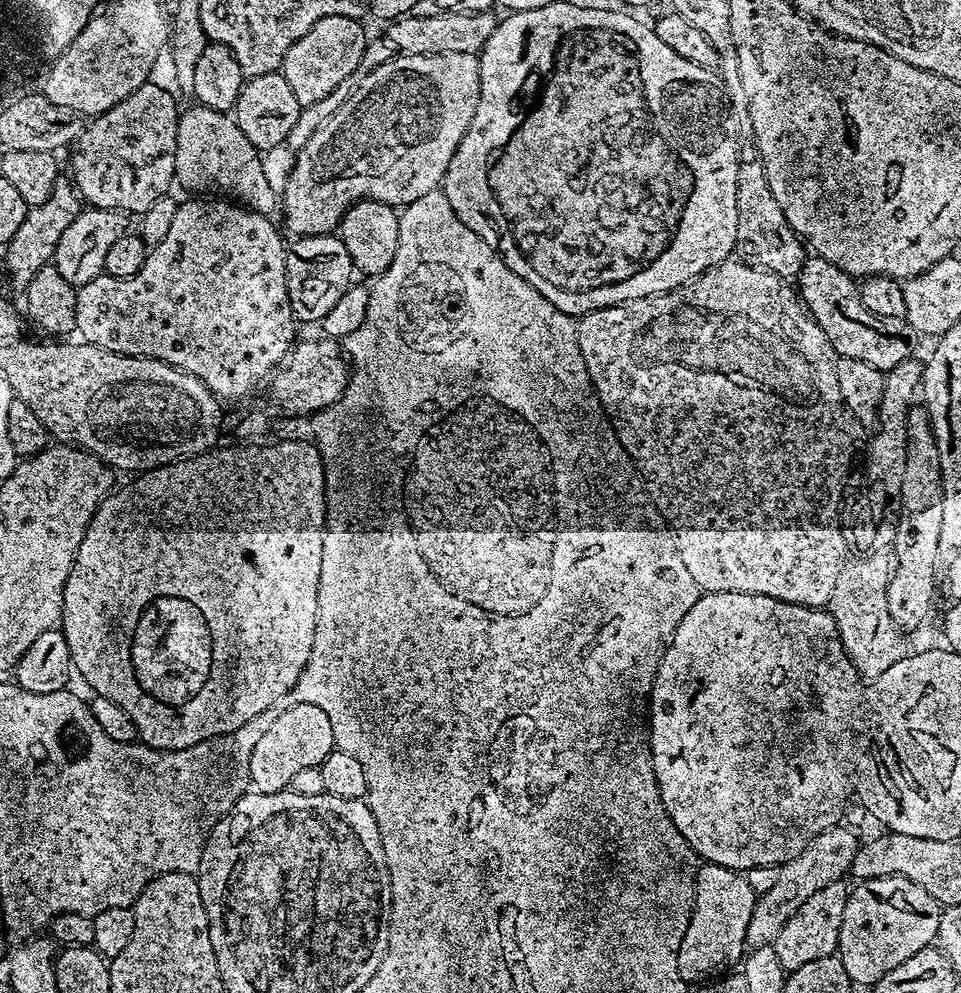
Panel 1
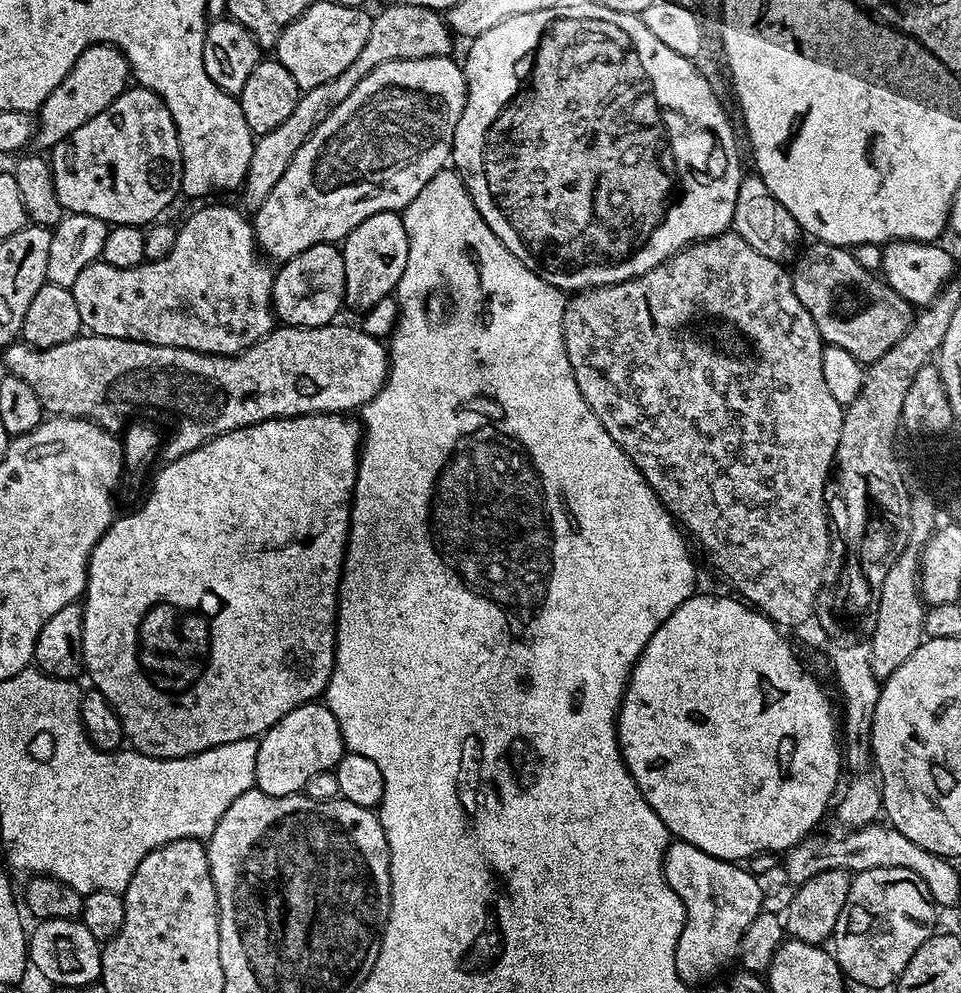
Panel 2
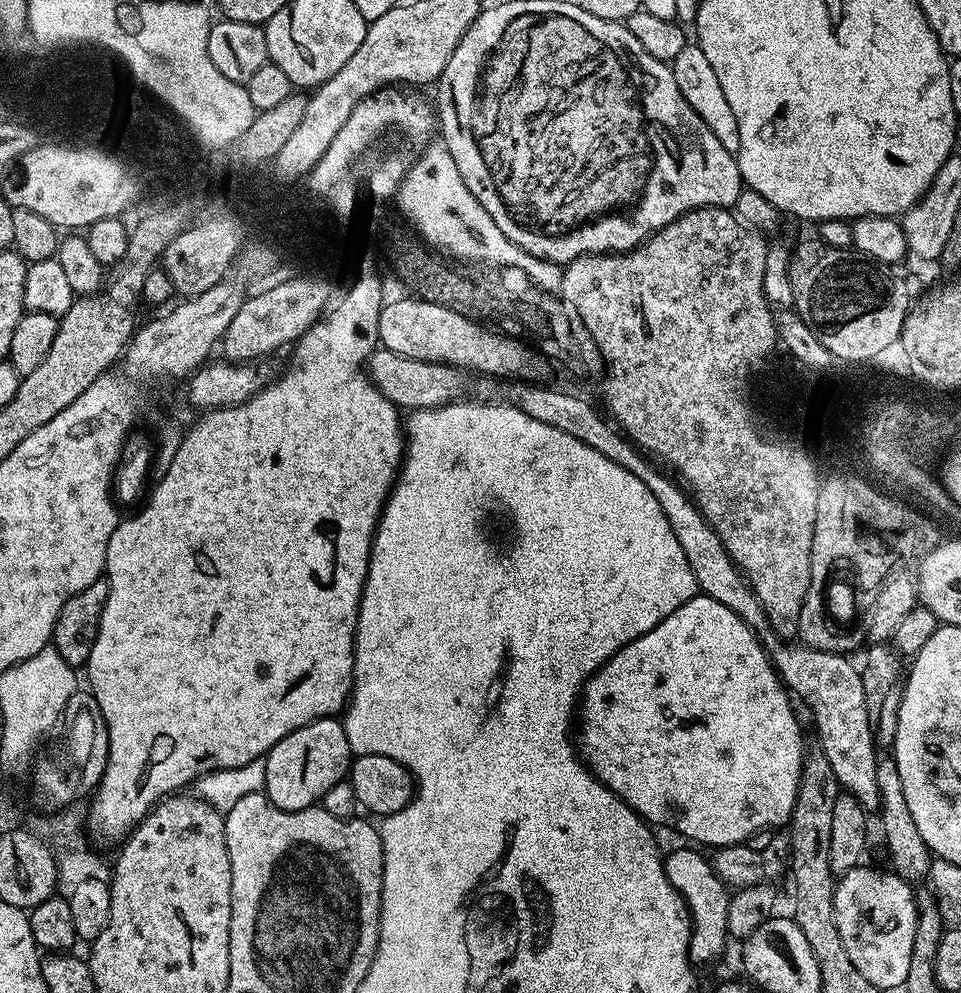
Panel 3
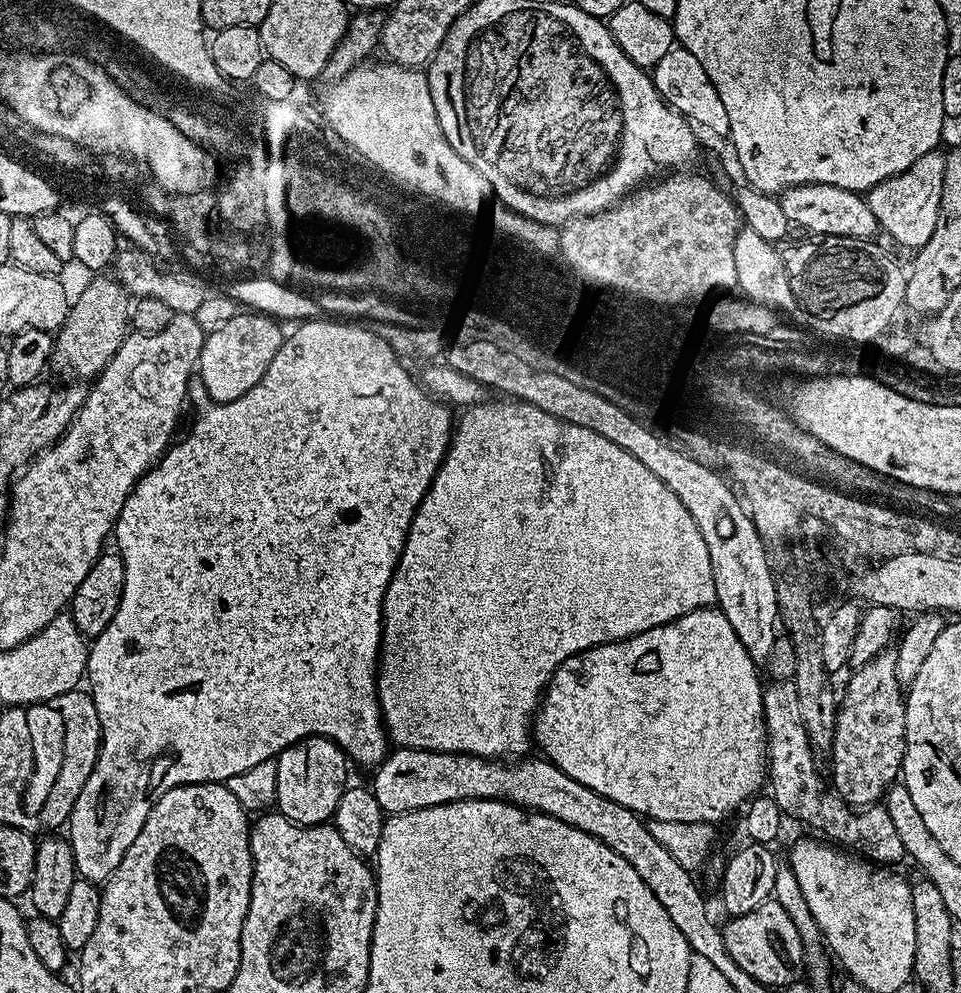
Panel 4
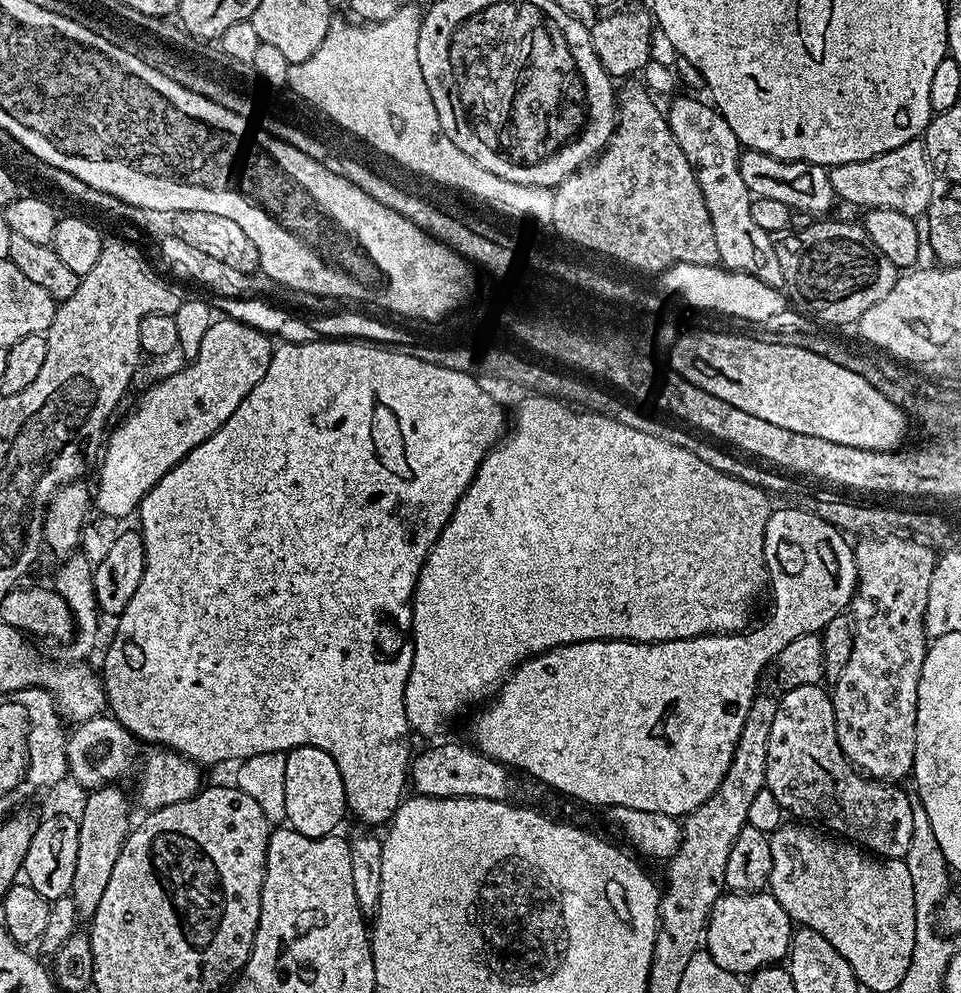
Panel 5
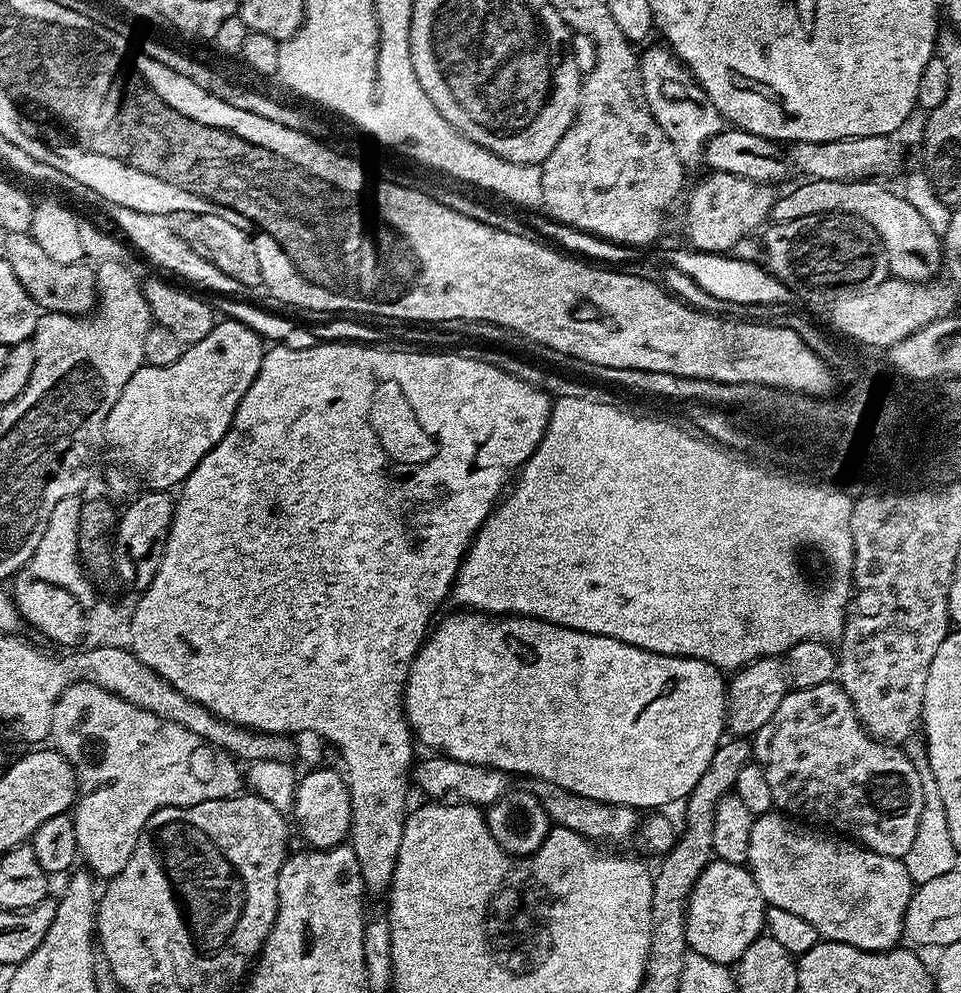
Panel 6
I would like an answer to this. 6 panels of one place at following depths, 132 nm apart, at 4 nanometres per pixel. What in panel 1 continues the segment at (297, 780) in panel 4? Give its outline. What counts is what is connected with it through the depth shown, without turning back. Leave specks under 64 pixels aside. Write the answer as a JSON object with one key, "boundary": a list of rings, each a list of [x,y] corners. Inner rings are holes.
{"boundary":[[[296,704],[293,708],[283,709],[281,716],[264,728],[258,746],[254,746],[254,754],[250,758],[250,774],[248,775],[251,787],[258,792],[282,792],[289,787],[291,779],[302,770],[319,768],[320,763],[336,748],[334,730],[330,730],[330,718],[326,718],[326,710],[309,704]]]}

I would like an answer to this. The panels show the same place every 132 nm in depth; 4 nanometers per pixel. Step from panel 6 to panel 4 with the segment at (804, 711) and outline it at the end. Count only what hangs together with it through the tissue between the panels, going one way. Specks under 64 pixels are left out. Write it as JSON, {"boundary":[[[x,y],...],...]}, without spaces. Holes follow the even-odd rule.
{"boundary":[[[776,680],[769,688],[767,685],[763,693],[764,725],[768,741],[766,776],[770,781],[770,794],[778,802],[785,817],[797,816],[802,823],[833,836],[828,838],[873,864],[896,866],[900,859],[904,860],[906,853],[902,841],[898,838],[897,828],[884,806],[869,806],[857,810],[830,787],[825,777],[824,780],[820,777],[814,749],[808,742],[806,730],[800,724],[798,690],[792,681]]]}

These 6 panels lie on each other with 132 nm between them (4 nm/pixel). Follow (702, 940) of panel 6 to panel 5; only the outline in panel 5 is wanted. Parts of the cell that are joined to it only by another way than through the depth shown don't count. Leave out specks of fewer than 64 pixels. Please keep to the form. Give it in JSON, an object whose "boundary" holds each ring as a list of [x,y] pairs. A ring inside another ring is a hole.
{"boundary":[[[725,891],[714,902],[712,913],[708,915],[703,943],[710,958],[723,970],[753,974],[768,965],[779,965],[789,955],[793,931],[793,920],[772,897],[771,891]]]}

